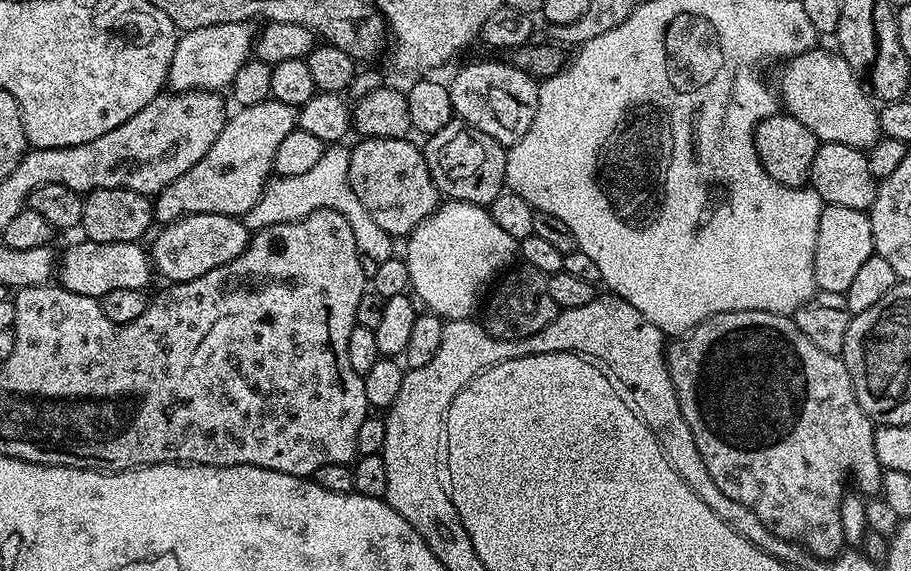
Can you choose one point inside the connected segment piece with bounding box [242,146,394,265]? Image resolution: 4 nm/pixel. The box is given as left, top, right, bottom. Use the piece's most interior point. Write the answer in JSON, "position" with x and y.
{"position":[285,199]}

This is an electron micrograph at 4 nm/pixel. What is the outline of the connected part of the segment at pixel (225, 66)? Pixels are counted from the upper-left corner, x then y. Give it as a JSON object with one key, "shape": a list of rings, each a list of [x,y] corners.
{"shape":[[[226,22],[222,26],[202,26],[198,30],[183,33],[174,46],[174,58],[170,62],[167,87],[173,92],[214,92],[224,90],[231,85],[238,66],[253,59],[254,45],[258,40],[258,28],[255,23]]]}

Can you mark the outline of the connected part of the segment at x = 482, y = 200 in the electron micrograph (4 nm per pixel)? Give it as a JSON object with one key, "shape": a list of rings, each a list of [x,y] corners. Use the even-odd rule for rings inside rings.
{"shape":[[[453,118],[449,124],[442,126],[442,130],[431,133],[427,140],[428,145],[423,145],[422,148],[424,160],[428,164],[432,181],[436,183],[437,193],[441,197],[487,206],[494,202],[494,198],[498,198],[500,192],[505,191],[508,154],[503,143],[495,141],[490,135],[484,134],[482,130],[464,123],[459,118]]]}

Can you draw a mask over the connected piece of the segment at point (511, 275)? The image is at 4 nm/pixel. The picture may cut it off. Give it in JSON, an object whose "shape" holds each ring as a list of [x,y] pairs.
{"shape":[[[525,263],[519,267],[508,270],[513,272],[505,271],[495,281],[482,304],[484,329],[499,340],[521,340],[530,334],[538,334],[542,326],[550,326],[550,322],[554,322],[558,311],[550,294],[548,277],[542,274],[542,270],[534,270],[534,266]]]}

